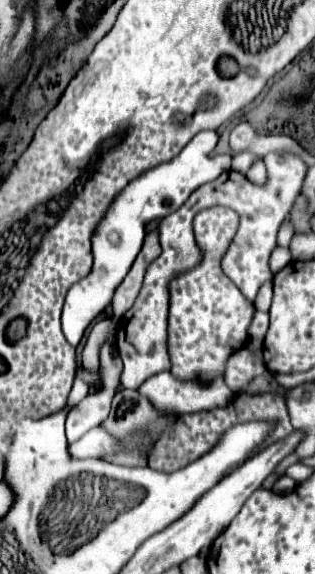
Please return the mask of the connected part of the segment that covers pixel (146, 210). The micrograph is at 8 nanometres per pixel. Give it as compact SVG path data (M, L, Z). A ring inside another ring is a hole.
M201 131L187 147L167 163L153 167L151 171L143 171L133 183L129 183L121 191L121 207L117 207L117 199L113 199L109 211L103 215L101 223L97 223L97 231L91 239L91 253L93 253L93 269L87 277L77 281L65 297L63 305L63 333L65 339L77 347L87 325L111 303L113 291L125 279L127 271L131 269L137 253L141 251L147 225L157 221L159 217L167 217L177 211L185 199L201 185L217 179L223 171L231 169L231 155L215 153L219 135L215 131Z

